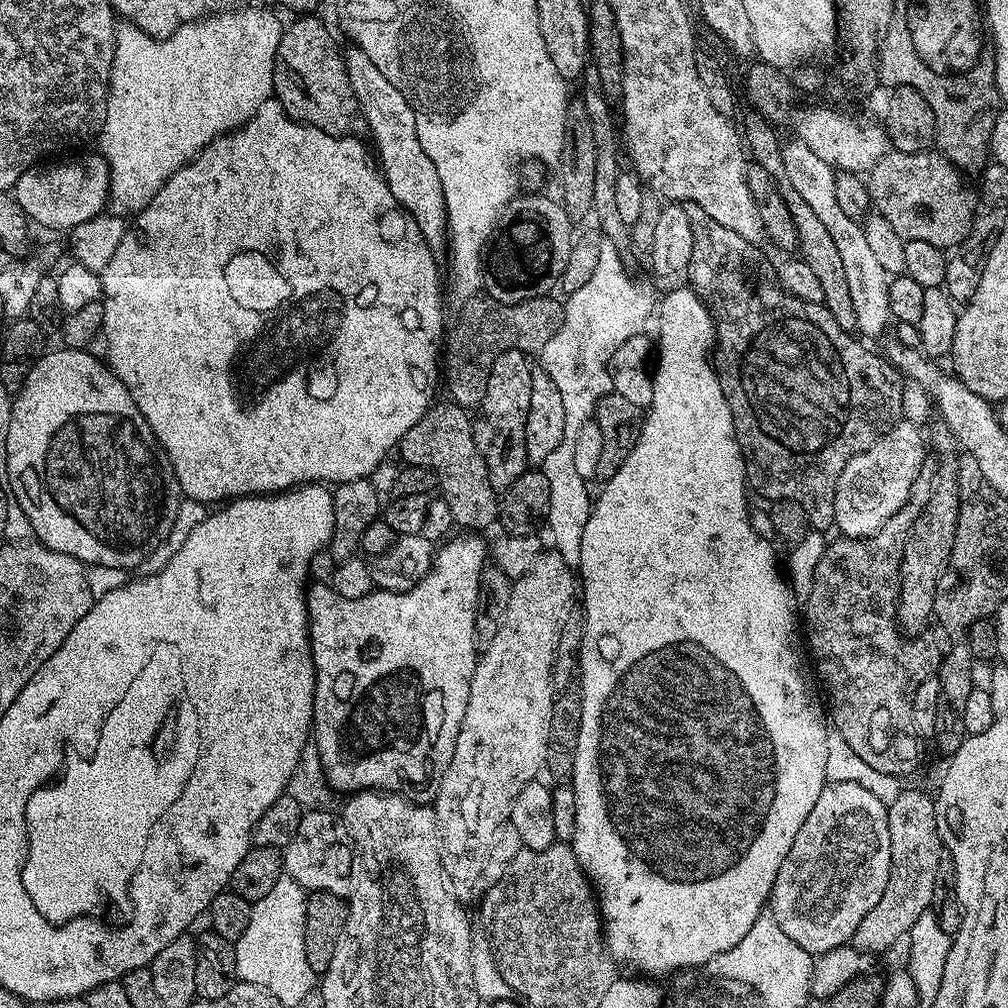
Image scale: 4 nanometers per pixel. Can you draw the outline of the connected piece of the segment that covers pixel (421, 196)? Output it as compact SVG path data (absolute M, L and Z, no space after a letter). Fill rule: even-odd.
M348 46L343 53L350 86L354 86L360 115L366 132L368 128L372 135L370 144L378 157L384 180L390 186L390 194L394 194L396 201L412 215L414 222L418 222L418 230L422 230L422 238L426 238L428 245L433 250L443 249L448 243L448 211L442 178L438 176L434 162L430 162L430 154L426 154L422 142L418 140L418 122L410 102L360 48Z

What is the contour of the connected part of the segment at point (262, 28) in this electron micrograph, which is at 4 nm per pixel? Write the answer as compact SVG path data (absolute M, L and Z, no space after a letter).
M264 8L224 11L183 24L167 38L146 34L137 24L124 22L117 27L112 77L108 80L108 105L98 137L98 151L110 166L109 213L135 217L179 168L190 163L219 136L241 128L258 106L273 95L276 55L285 25Z

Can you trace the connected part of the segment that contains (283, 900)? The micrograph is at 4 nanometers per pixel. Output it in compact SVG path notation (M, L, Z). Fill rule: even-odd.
M281 874L278 882L266 893L266 898L255 901L250 914L250 922L246 930L242 930L242 938L234 942L236 950L236 979L245 984L253 984L264 988L281 1005L300 1004L308 995L313 995L318 984L318 974L310 970L310 962L306 962L306 942L304 941L304 923L306 922L306 902L309 893L294 878Z

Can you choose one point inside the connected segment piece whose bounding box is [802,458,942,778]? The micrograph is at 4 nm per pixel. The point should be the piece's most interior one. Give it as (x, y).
(868, 671)

